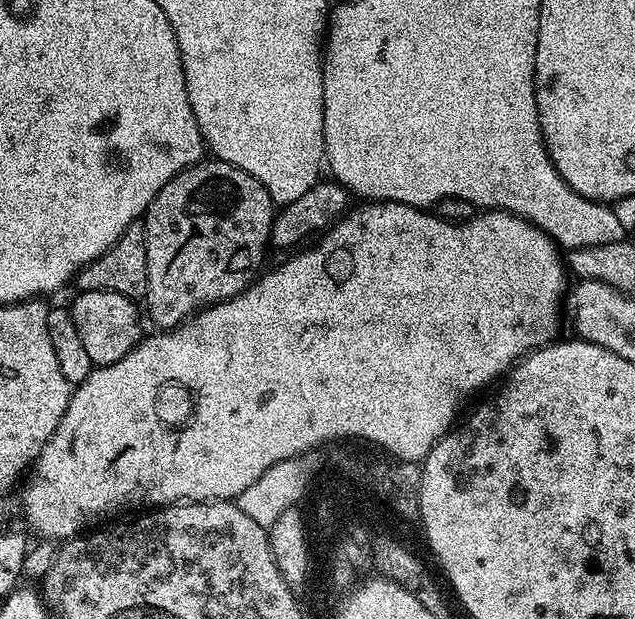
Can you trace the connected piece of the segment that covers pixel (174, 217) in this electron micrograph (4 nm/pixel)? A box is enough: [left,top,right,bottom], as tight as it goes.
[142,158,274,330]

